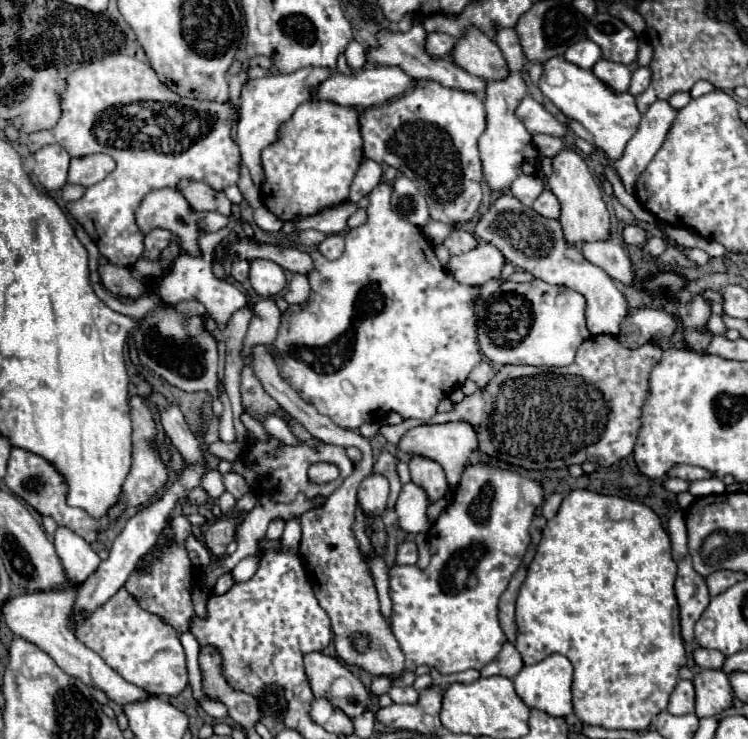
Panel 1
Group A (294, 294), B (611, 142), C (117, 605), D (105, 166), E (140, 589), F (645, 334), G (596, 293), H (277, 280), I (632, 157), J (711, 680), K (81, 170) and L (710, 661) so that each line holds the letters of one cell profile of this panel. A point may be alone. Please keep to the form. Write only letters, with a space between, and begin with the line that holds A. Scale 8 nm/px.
A
B
C
D K
E
F
G
H
I
J
L

